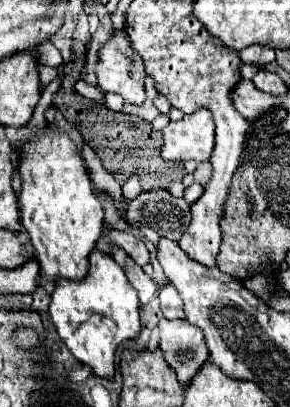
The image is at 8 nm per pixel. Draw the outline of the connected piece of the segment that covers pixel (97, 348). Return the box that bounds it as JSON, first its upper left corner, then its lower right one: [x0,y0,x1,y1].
[49,248,141,378]

